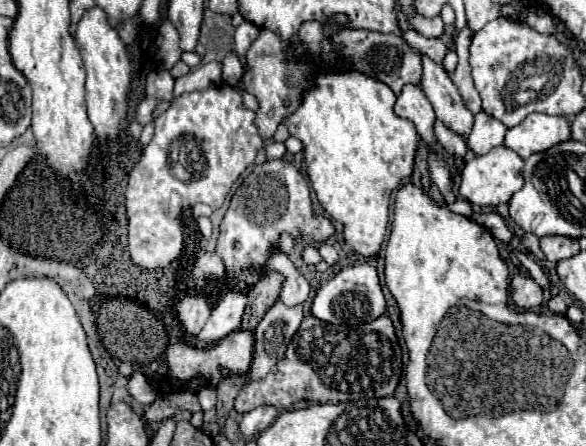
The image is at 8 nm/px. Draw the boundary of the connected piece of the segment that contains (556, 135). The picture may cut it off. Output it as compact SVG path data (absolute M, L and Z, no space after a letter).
M528 114L518 126L510 128L504 146L514 150L520 158L530 158L570 138L570 124L562 116Z

